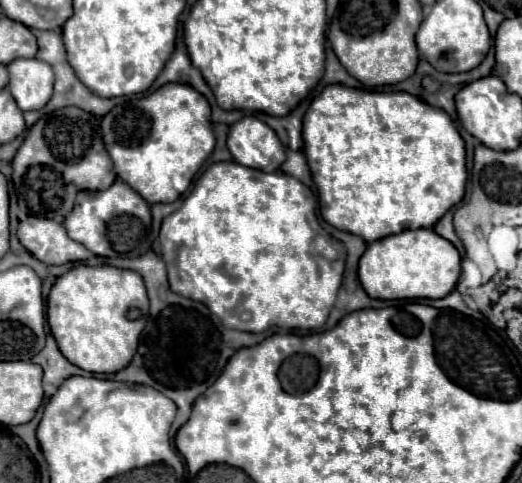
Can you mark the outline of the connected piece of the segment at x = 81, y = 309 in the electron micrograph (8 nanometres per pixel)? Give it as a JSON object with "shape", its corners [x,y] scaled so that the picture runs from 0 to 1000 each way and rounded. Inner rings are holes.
{"shape":[[[211,549],[138,553],[130,565],[107,578],[88,627],[96,685],[111,710],[111,723],[119,727],[119,735],[126,735],[126,743],[134,743],[134,752],[172,772],[222,772],[253,747],[264,718],[264,698],[284,660],[280,594],[261,561],[226,557]]]}

